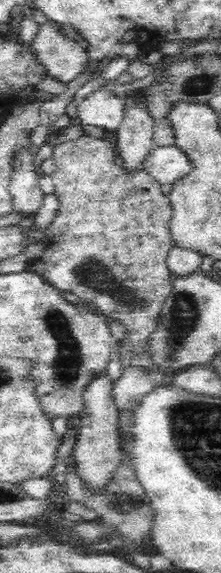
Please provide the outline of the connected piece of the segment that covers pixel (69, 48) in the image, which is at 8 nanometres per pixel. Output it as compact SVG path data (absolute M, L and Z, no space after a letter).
M52 20L40 24L36 30L34 39L28 44L28 47L35 55L38 63L44 65L50 77L58 79L63 83L75 80L82 72L82 68L87 64L87 50L84 49L76 40L69 38L62 32L62 27Z

